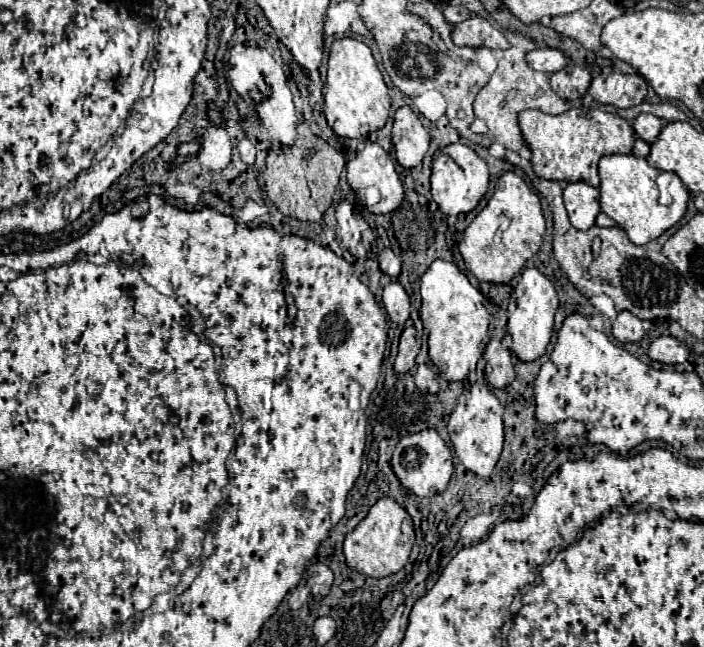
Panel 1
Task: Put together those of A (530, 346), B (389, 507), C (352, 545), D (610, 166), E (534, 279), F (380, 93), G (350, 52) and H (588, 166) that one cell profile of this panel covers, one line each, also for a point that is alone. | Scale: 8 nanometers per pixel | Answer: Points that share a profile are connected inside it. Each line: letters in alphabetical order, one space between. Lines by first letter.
A E
B C
D
F G
H

